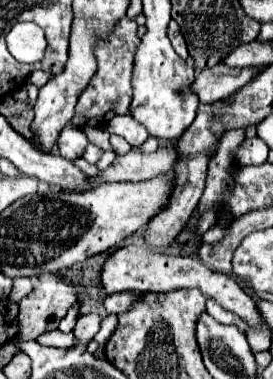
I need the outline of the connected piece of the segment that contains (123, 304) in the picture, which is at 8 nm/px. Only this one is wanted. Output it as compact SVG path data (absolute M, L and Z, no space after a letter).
M123 291L123 293L113 293L113 295L107 295L105 299L105 311L107 313L123 313L127 309L131 309L131 305L139 299L139 295L135 293L129 293L129 291Z

